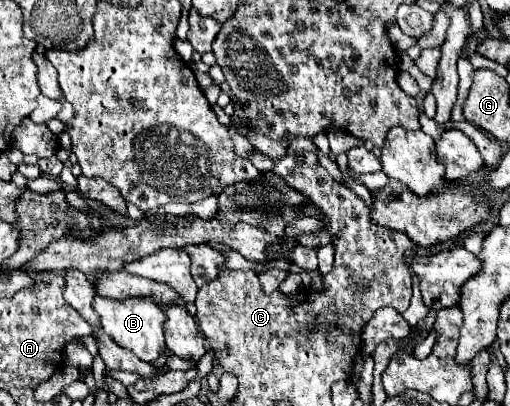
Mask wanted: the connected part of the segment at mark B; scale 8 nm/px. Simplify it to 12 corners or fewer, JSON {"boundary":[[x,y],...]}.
{"boundary":[[107,299],[103,331],[139,359],[167,349],[165,311],[151,299]]}

